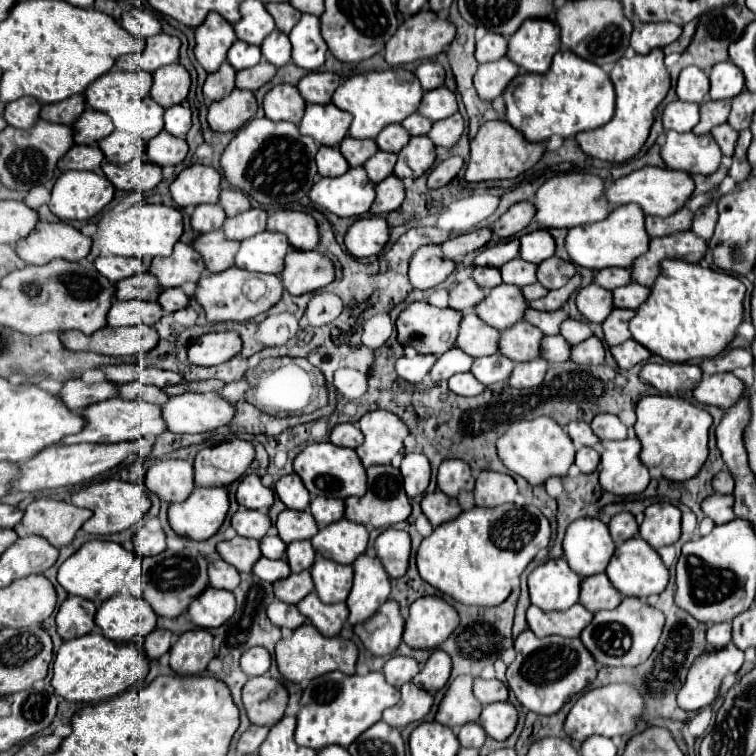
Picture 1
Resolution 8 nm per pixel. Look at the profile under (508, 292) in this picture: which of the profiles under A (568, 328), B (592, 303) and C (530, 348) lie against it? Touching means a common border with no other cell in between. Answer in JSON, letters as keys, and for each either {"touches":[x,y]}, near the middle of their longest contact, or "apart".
{"A":"apart","B":"apart","C":{"touches":[511,325]}}

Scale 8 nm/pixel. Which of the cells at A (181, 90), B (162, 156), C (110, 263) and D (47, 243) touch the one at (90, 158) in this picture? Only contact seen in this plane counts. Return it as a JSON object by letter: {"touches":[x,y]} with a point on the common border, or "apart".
{"A":"apart","B":"apart","C":"apart","D":"apart"}

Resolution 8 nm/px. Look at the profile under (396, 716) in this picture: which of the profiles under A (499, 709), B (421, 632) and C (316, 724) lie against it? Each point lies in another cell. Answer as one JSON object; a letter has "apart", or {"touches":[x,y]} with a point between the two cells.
{"A":"apart","B":"apart","C":{"touches":[392,705]}}

